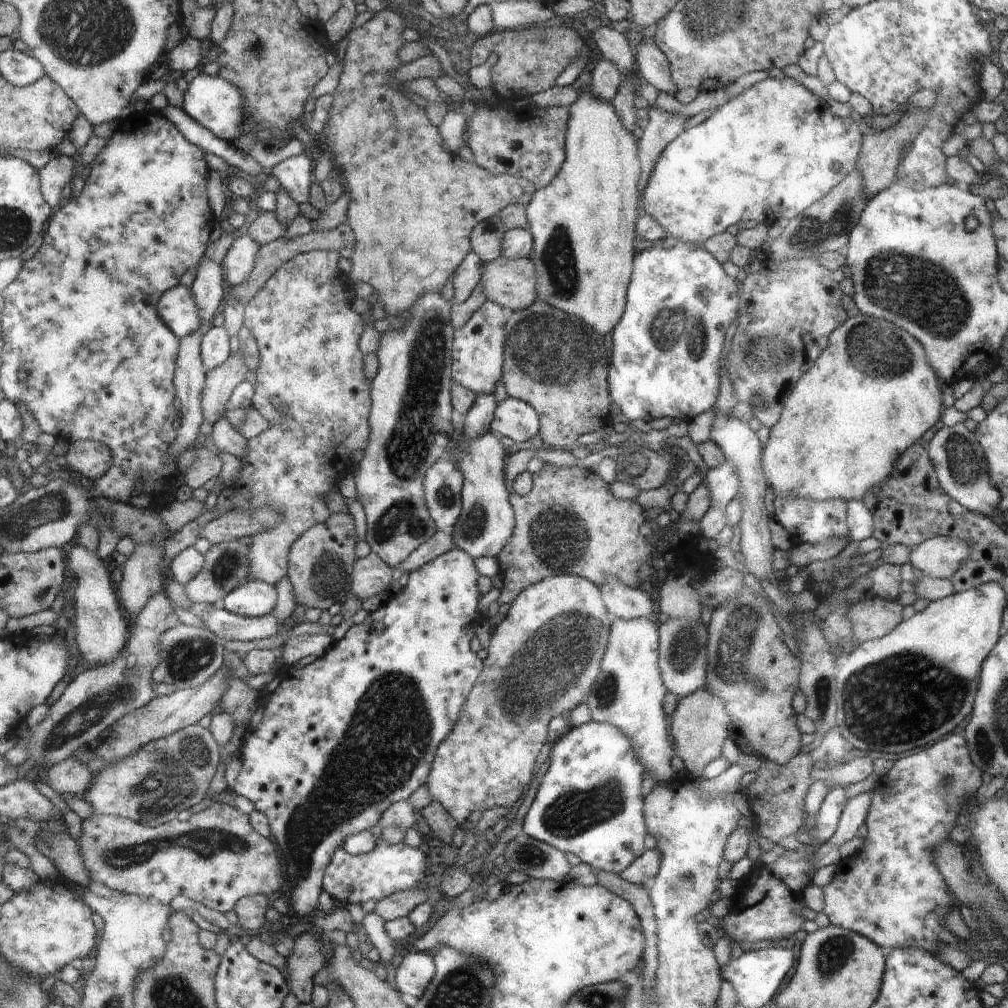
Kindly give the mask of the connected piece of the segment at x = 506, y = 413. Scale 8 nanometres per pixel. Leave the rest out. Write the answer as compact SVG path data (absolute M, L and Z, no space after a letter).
M506 397L506 399L497 404L494 422L490 431L494 432L495 435L502 435L509 443L530 440L530 438L534 438L538 434L538 414L526 402L512 397Z

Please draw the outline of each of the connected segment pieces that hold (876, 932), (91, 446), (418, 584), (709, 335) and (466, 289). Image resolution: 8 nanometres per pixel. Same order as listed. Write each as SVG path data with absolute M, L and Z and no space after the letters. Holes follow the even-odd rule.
M964 731L950 734L944 740L922 747L916 754L896 760L886 776L882 777L875 793L870 793L872 802L865 820L868 834L863 846L847 862L842 862L842 874L823 887L823 913L832 925L861 933L880 948L888 950L908 947L922 948L930 953L942 952L942 948L968 950L970 940L958 938L946 929L945 918L952 912L954 902L949 886L937 868L935 853L941 844L948 841L946 836L950 830L957 828L958 810L972 804L977 796L976 790L984 786L982 772L973 763L969 751Z
M79 439L70 443L67 471L82 474L95 482L106 476L114 464L114 452L109 444L92 439Z
M454 548L441 554L424 566L409 572L408 583L400 592L391 594L390 598L378 610L370 612L362 623L352 624L344 637L335 641L331 650L328 650L324 656L316 658L304 668L298 668L293 664L278 667L273 680L261 688L257 698L257 708L249 719L247 733L239 750L242 768L233 790L239 796L248 798L254 804L255 810L262 812L268 819L271 837L281 845L282 860L286 860L288 876L286 895L293 904L292 911L298 914L300 919L313 916L312 911L318 907L318 898L324 888L326 867L344 845L346 837L372 829L380 822L381 816L390 806L408 799L417 788L428 783L436 750L452 732L456 721L460 718L465 700L469 698L470 691L476 686L482 672L482 662L478 660L478 656L474 658L474 652L470 650L470 640L474 638L478 624L484 620L484 617L478 614L478 600L481 593L478 592L480 584L478 576L480 574L474 566L474 560L464 550ZM376 622L384 624L384 630L378 634L372 632L372 626Z
M678 242L674 248L662 248L660 244L638 252L637 258L634 259L633 280L628 288L628 302L626 303L626 316L621 316L620 322L610 334L614 341L613 362L610 363L609 385L610 396L614 399L616 407L620 408L622 414L631 422L634 420L656 420L656 418L679 418L687 423L694 420L696 416L712 409L714 400L716 400L716 390L718 390L718 370L720 370L720 352L724 348L726 340L726 328L736 320L738 316L738 288L736 282L724 272L720 262L710 254L704 247L691 247L687 244Z
M471 249L466 258L460 263L454 276L454 297L453 303L460 304L470 298L472 290L482 280L483 260Z

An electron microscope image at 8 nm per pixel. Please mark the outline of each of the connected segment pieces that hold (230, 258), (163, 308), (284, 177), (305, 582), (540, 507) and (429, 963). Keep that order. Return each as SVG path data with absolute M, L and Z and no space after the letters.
M242 235L235 239L223 267L226 271L226 278L232 285L244 283L253 272L256 266L260 244L254 242L250 235Z
M182 284L166 292L160 299L158 312L166 321L166 326L181 339L194 335L204 326L204 316L192 288Z
M302 153L290 157L271 168L271 176L280 182L296 204L309 202L312 182L312 162L310 155Z
M350 513L331 514L328 520L309 528L293 543L290 555L290 582L295 600L304 608L326 610L336 602L342 603L351 592L352 571L357 557L354 547L358 541L356 526Z
M548 465L538 474L531 476L531 493L525 497L513 494L516 530L513 531L512 538L505 544L501 554L496 556L499 574L503 577L498 602L503 607L508 606L525 588L540 583L546 577L559 574L575 574L593 581L598 588L602 588L604 584L610 584L610 580L618 580L622 568L630 574L628 580L632 582L634 572L652 556L652 548L646 542L647 538L642 538L638 532L642 524L642 508L634 501L615 498L610 490L610 483L589 469Z
M410 952L395 969L394 985L402 995L415 1001L428 990L436 970L436 961L427 952Z

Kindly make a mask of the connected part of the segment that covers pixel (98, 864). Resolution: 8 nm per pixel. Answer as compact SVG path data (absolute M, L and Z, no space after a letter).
M222 801L191 816L189 820L173 820L162 826L152 827L122 816L96 813L83 820L82 836L78 846L84 864L92 874L92 882L106 884L115 892L130 893L145 898L156 898L171 905L180 895L226 914L237 910L242 898L250 895L276 894L282 886L282 868L278 864L276 846L269 838L260 836L245 813Z

